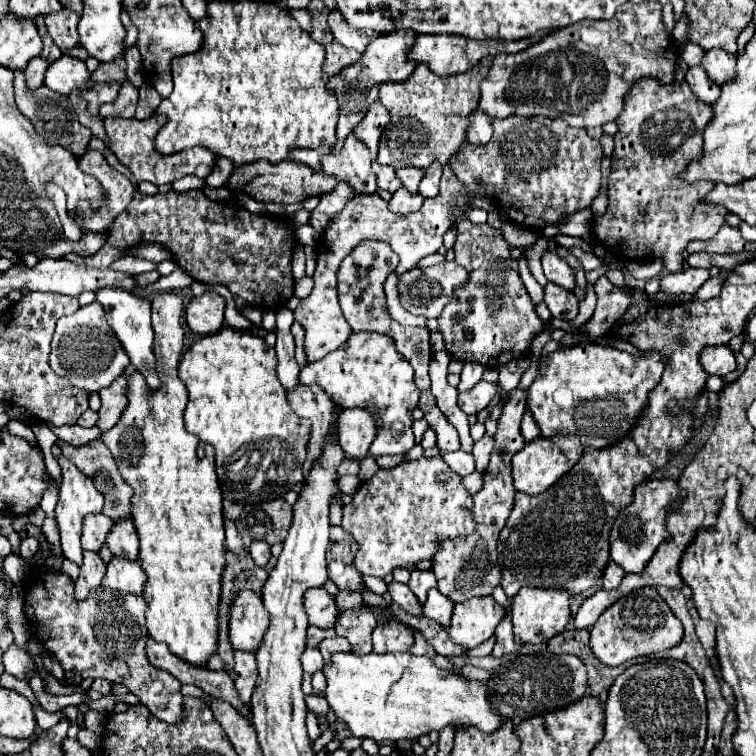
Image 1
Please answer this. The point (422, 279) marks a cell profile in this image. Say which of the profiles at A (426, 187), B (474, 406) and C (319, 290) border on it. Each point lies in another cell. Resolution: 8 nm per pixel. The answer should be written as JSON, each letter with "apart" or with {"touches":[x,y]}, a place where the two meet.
{"A":"apart","B":"apart","C":{"touches":[408,270]}}

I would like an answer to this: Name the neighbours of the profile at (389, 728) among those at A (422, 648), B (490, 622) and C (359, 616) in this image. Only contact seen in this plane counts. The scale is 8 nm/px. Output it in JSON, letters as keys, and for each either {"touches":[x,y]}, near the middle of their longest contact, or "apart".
{"A":{"touches":[420,655]},"B":"apart","C":{"touches":[360,654]}}

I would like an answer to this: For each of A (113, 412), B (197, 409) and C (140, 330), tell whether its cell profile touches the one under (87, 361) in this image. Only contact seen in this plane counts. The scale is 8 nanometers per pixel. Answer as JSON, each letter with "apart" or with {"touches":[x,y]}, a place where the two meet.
{"A":{"touches":[113,381]},"B":"apart","C":{"touches":[114,332]}}

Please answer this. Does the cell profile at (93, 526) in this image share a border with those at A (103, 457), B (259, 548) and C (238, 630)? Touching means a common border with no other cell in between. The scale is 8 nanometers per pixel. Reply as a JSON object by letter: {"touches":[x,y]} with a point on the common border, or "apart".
{"A":{"touches":[108,517]},"B":"apart","C":"apart"}

